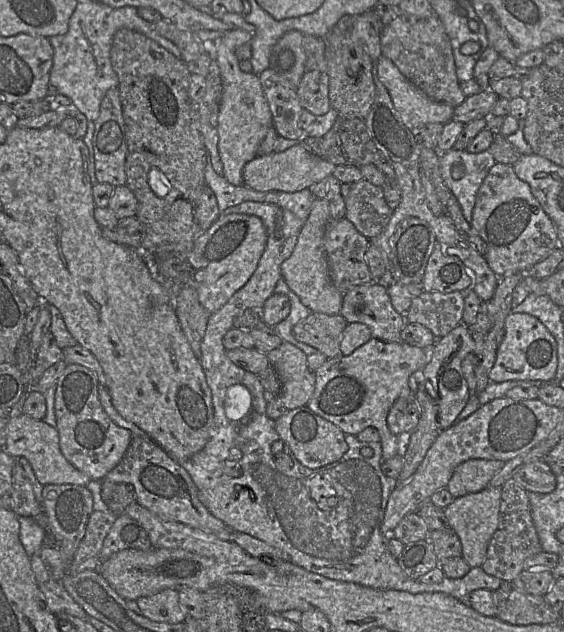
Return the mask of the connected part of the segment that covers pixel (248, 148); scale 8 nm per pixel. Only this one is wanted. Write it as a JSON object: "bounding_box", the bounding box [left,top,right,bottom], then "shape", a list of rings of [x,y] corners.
{"bounding_box":[211,28,273,185],"shape":[[[234,28],[226,33],[223,33],[222,38],[211,48],[213,59],[218,63],[220,76],[222,80],[222,97],[218,115],[218,150],[223,163],[223,177],[233,185],[244,185],[243,169],[244,166],[259,155],[259,145],[273,127],[273,118],[262,91],[258,75],[254,73],[246,73],[239,67],[240,60],[236,56],[236,49],[246,43],[250,43],[253,34],[239,28]]]}

